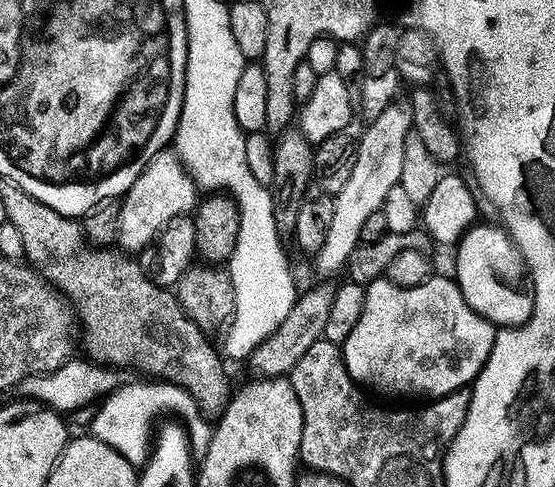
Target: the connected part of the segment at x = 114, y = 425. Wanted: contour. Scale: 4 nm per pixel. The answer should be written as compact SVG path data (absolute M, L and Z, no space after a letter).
M155 379L152 385L126 385L120 384L114 391L102 398L101 404L96 408L95 418L89 426L90 432L109 447L113 447L131 465L139 467L148 460L149 442L153 437L151 420L158 413L176 413L185 422L187 438L191 441L191 448L196 454L206 453L213 425L204 414L200 413L197 403L179 385L172 385L163 379Z

